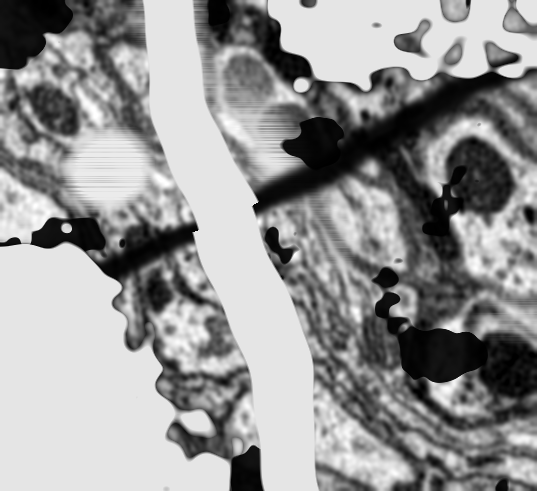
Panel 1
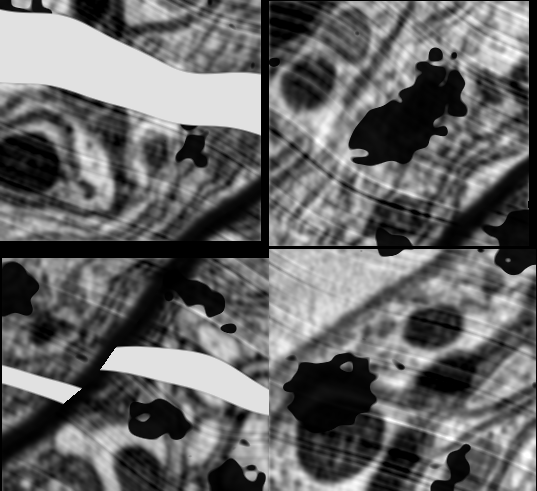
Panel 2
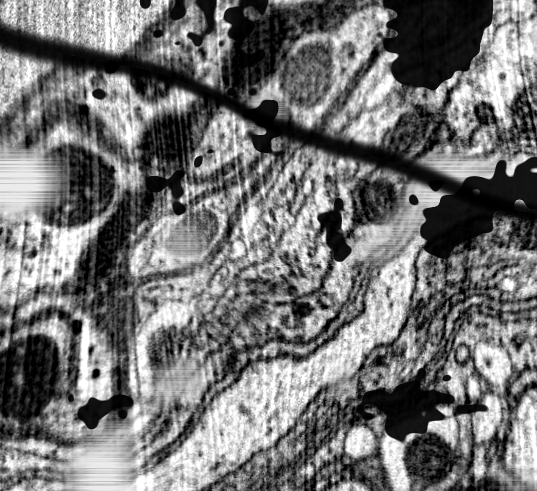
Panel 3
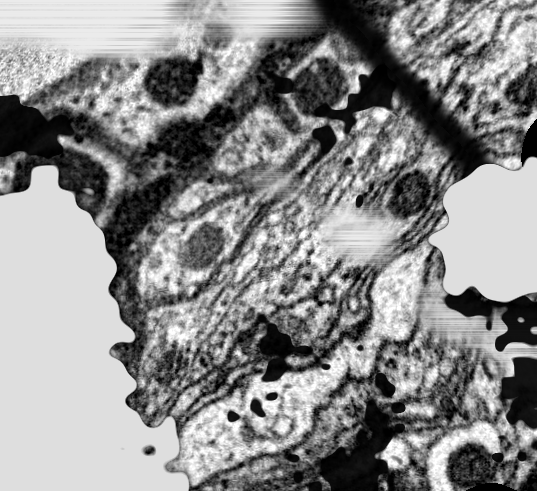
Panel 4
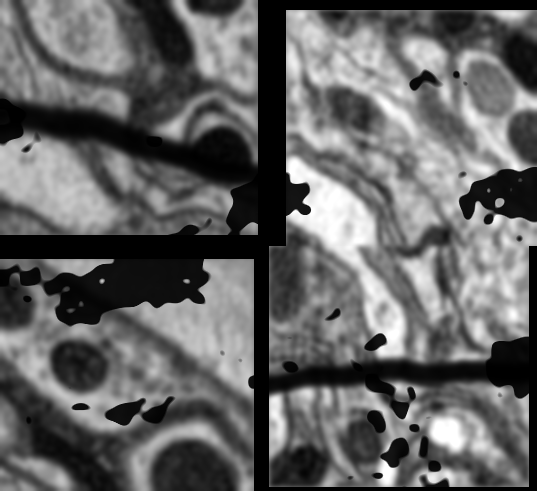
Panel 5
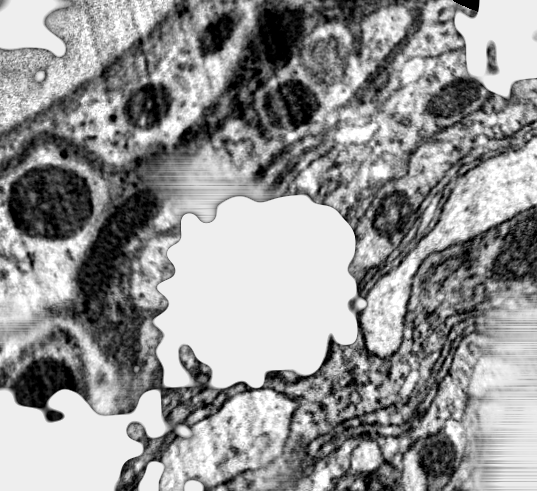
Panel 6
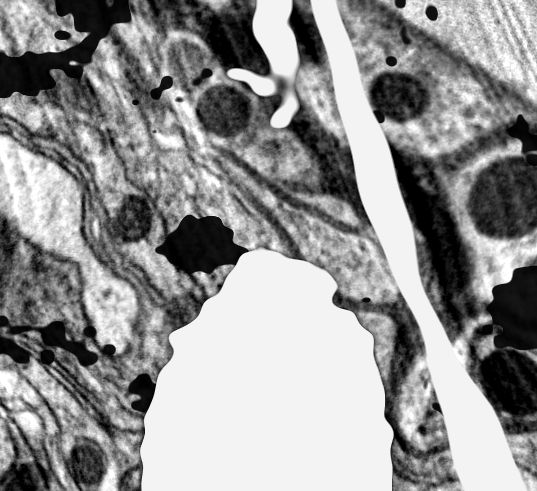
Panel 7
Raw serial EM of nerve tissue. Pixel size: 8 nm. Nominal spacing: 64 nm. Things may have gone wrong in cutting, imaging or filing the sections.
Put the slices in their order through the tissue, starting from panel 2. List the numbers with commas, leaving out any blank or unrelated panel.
2, 3, 4, 6, 7, 5, 1

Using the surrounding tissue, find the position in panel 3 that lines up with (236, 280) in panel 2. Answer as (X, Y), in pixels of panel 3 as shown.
(510, 289)

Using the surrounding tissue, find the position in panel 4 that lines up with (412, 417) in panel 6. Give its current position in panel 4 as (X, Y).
(440, 418)

